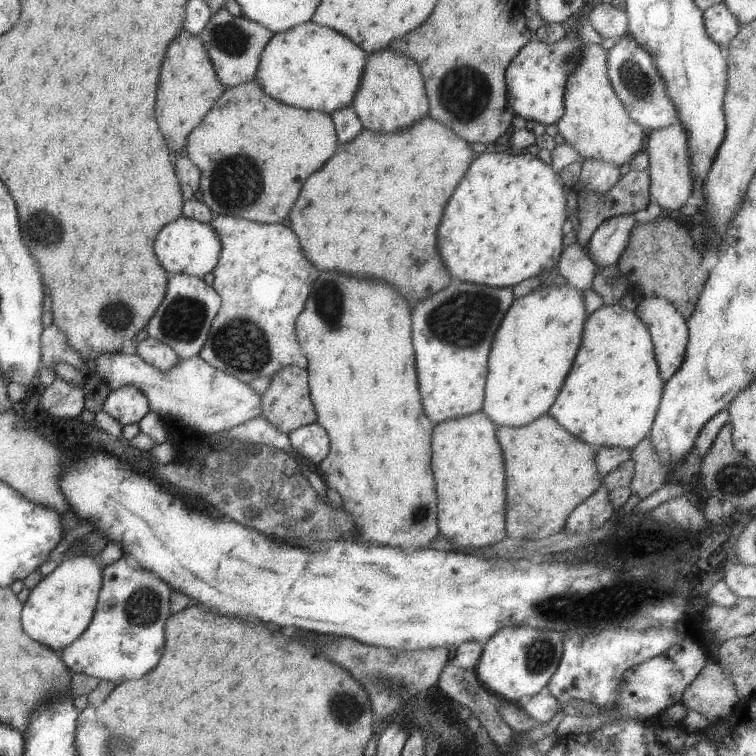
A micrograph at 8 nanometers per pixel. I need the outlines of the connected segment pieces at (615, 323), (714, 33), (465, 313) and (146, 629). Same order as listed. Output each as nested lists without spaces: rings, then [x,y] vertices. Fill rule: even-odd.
[[[620,304],[601,306],[592,313],[587,314],[582,326],[579,348],[573,357],[573,364],[571,364],[571,368],[567,371],[564,380],[565,382],[563,382],[557,398],[548,408],[548,413],[559,423],[559,426],[562,426],[569,434],[572,434],[576,439],[585,444],[598,448],[619,447],[629,451],[650,431],[664,385],[664,382],[658,375],[653,343],[647,327],[644,326],[641,319],[634,312],[626,311]]]
[[[717,3],[702,12],[702,19],[709,38],[720,44],[728,42],[741,28],[734,14],[727,10],[723,3]]]
[[[453,279],[441,292],[420,300],[411,312],[411,342],[417,386],[432,424],[481,410],[487,352],[502,316],[514,301],[511,287],[489,288]]]
[[[125,560],[102,568],[102,583],[97,604],[87,628],[67,646],[61,648],[58,657],[72,673],[109,680],[113,684],[130,681],[149,672],[163,652],[163,622],[170,615],[168,584],[163,584],[155,574],[145,570],[133,570],[125,566]],[[107,600],[113,600],[109,608],[103,608]]]

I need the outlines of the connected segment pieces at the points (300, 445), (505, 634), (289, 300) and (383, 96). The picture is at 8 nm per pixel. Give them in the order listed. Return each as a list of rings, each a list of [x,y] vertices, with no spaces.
[[[315,420],[312,423],[294,428],[287,433],[292,450],[302,461],[317,464],[328,453],[328,434]]]
[[[525,625],[506,626],[495,631],[483,644],[475,664],[476,677],[491,695],[518,704],[542,691],[555,672],[562,655],[561,633]]]
[[[214,215],[208,223],[218,234],[221,245],[217,264],[212,270],[212,287],[221,298],[221,306],[211,321],[207,338],[198,355],[207,364],[244,383],[259,376],[270,377],[285,365],[297,365],[305,369],[306,358],[293,332],[293,322],[301,312],[305,298],[309,296],[317,270],[303,258],[293,229],[280,222],[258,223],[229,215]]]
[[[378,50],[366,56],[361,78],[350,105],[359,117],[363,128],[371,132],[395,132],[401,130],[423,114],[427,114],[427,98],[419,68],[408,56],[391,50]]]

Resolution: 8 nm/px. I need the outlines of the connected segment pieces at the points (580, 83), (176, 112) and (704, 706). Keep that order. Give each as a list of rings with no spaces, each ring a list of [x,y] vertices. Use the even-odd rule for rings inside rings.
[[[582,42],[578,63],[566,78],[563,114],[555,123],[557,133],[571,145],[581,159],[605,161],[621,166],[643,146],[643,127],[629,118],[612,89],[606,73],[606,50],[600,45]]]
[[[184,29],[171,40],[165,50],[161,64],[161,74],[157,82],[157,100],[155,100],[155,120],[159,132],[165,138],[169,150],[179,152],[185,146],[185,138],[196,124],[207,114],[223,92],[224,86],[216,77],[215,69],[206,55],[202,40],[198,34],[189,36]]]
[[[709,662],[685,687],[681,704],[686,710],[695,710],[709,723],[725,720],[739,700],[734,692],[730,675],[719,662]]]

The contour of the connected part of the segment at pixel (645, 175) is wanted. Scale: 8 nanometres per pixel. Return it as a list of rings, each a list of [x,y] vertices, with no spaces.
[[[648,169],[628,171],[620,176],[619,180],[608,188],[601,196],[595,193],[579,193],[576,200],[578,228],[575,232],[576,243],[585,248],[594,230],[605,220],[617,215],[642,215],[648,202],[650,202],[650,178]]]

